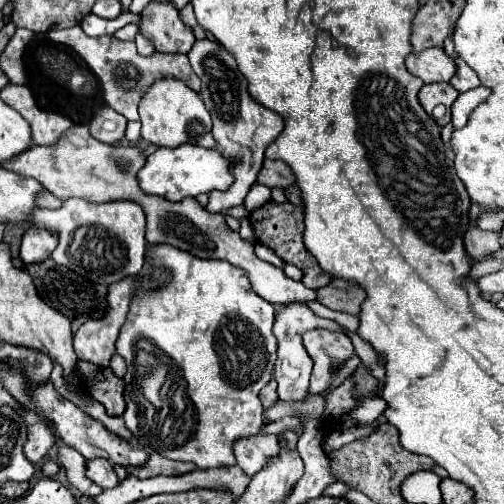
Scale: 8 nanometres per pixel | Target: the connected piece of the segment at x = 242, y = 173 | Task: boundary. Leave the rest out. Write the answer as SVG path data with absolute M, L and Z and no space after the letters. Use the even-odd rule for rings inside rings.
M205 39L205 41L197 41L193 45L193 49L187 53L193 71L203 81L201 99L213 117L213 135L217 139L221 155L231 161L231 175L233 175L233 183L229 189L209 193L209 203L205 207L209 213L225 213L227 209L243 203L245 195L253 187L257 173L263 165L265 149L283 131L283 119L277 113L261 107L259 103L255 103L251 99L251 95L247 91L247 79L237 71L235 59L225 49L223 49L223 53L215 53L217 49L219 49L219 43ZM207 57L215 57L225 69L205 69L203 61ZM235 97L237 97L237 117L235 117Z

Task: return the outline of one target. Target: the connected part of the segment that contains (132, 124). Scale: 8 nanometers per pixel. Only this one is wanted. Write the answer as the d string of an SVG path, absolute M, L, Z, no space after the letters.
M129 121L129 123L127 123L125 139L131 141L131 143L137 143L137 141L141 139L141 121Z

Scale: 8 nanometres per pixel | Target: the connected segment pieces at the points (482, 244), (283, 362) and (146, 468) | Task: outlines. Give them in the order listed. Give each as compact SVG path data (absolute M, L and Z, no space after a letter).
M471 225L465 233L465 251L473 261L481 261L491 257L497 249L501 249L499 233L495 231L483 231L475 225Z
M287 303L287 305L279 305L277 307L277 319L275 319L275 335L279 341L279 351L277 351L277 363L275 363L275 379L279 383L279 399L281 401L307 401L309 393L309 379L311 379L311 369L313 369L313 361L307 355L305 347L301 345L301 335L309 329L315 327L325 327L325 329L333 329L339 331L341 327L335 321L317 317L307 305L303 303Z
M151 453L149 461L143 467L129 467L129 471L137 477L155 477L155 475L183 475L189 471L195 471L197 467L193 463L183 463L183 461L171 461L161 457L159 453Z

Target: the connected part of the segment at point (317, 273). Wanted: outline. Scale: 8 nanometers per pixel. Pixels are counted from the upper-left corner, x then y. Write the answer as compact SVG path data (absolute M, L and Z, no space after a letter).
M273 201L265 203L259 211L253 211L249 215L249 221L253 225L255 237L259 243L267 245L277 257L281 257L285 263L291 263L303 271L303 285L309 289L319 289L331 281L331 277L319 267L315 257L305 249L303 245L303 209L295 207L291 203L277 205Z

